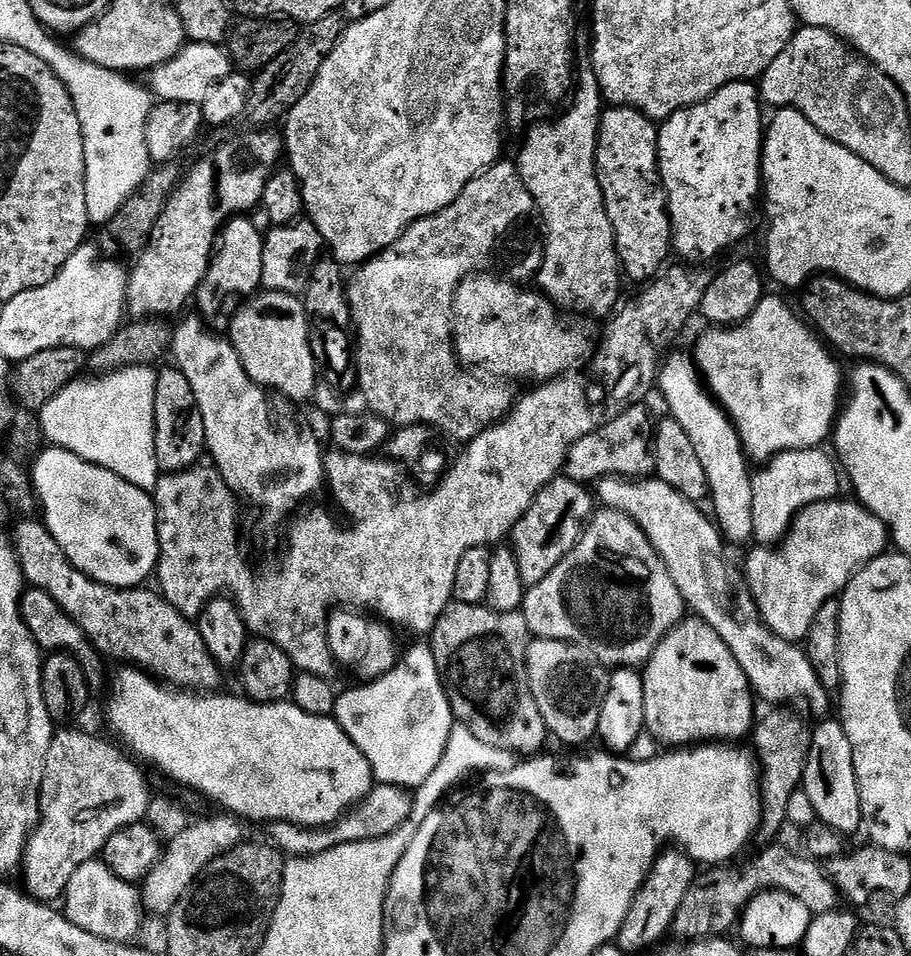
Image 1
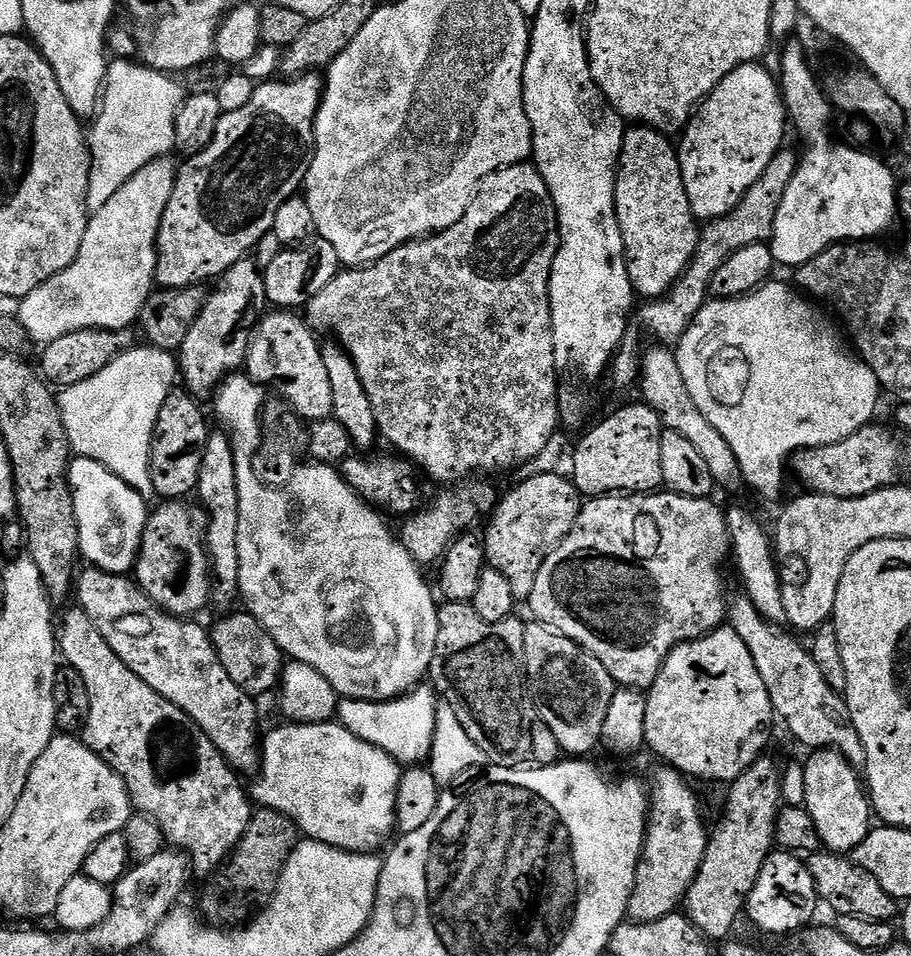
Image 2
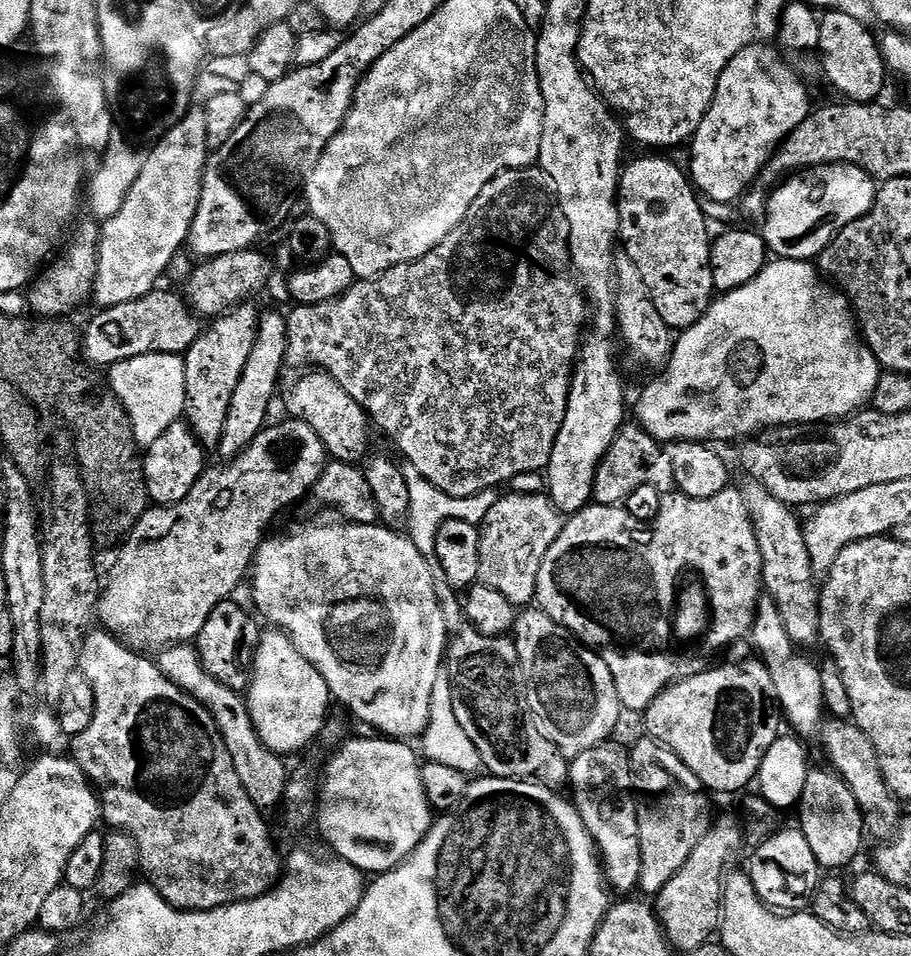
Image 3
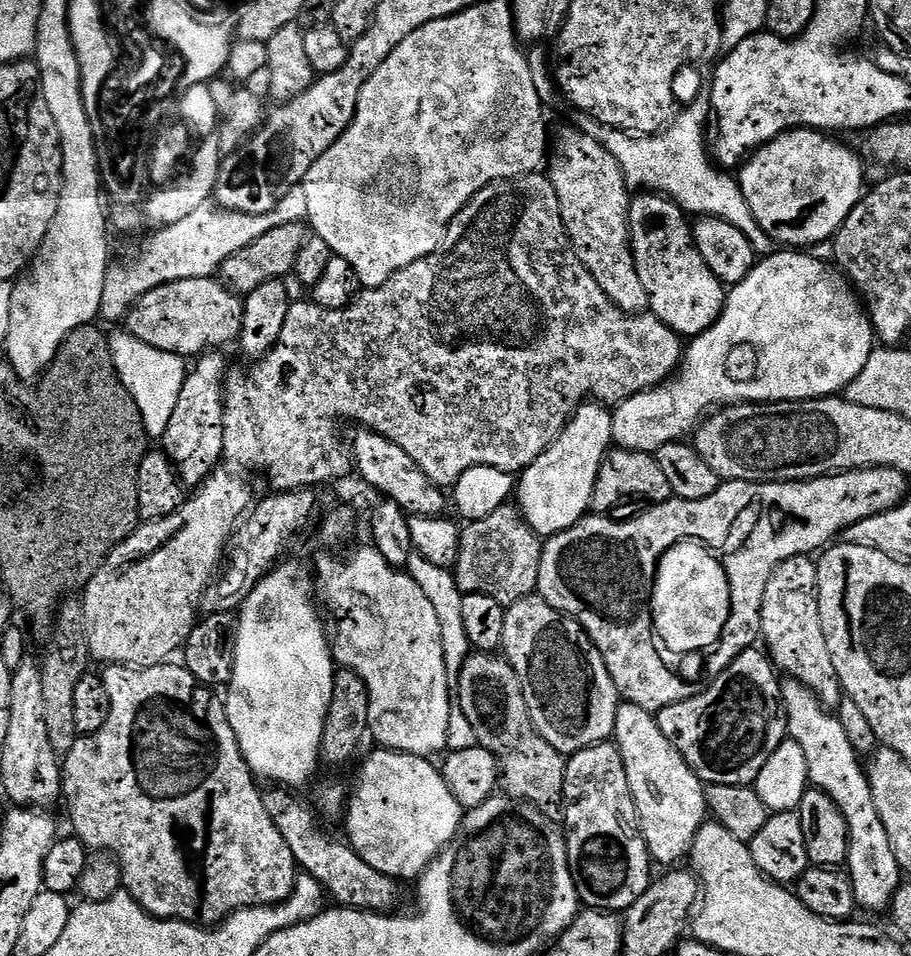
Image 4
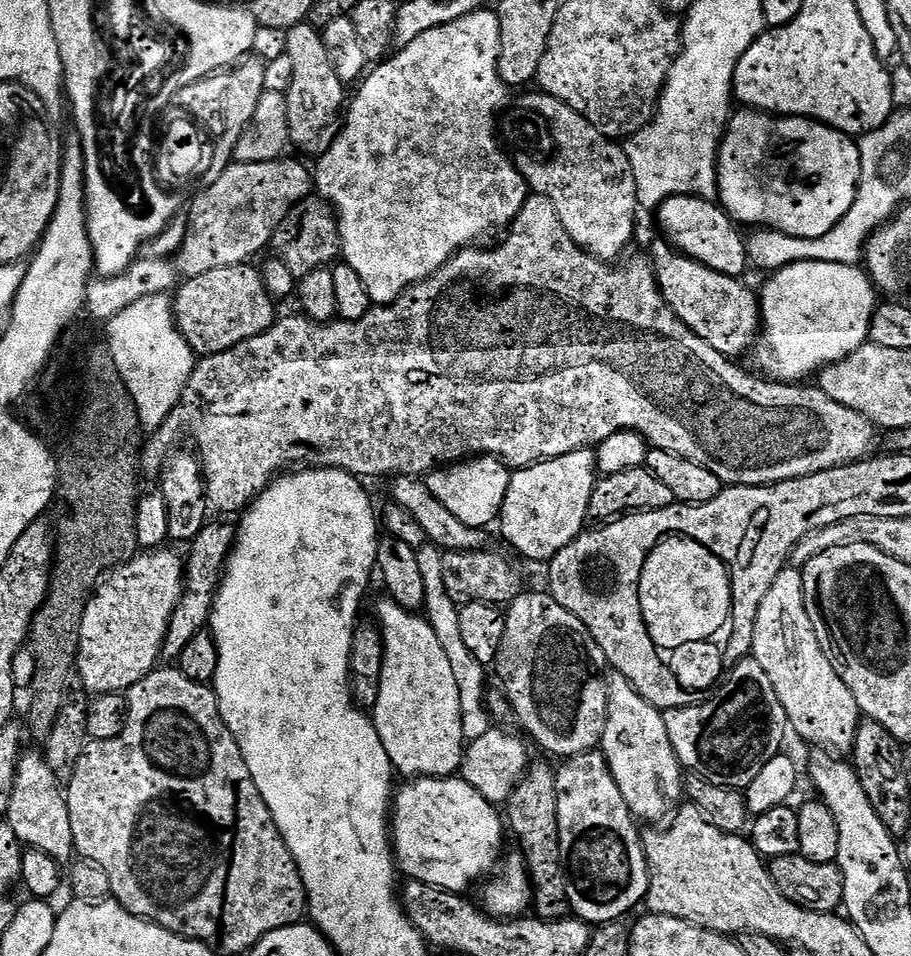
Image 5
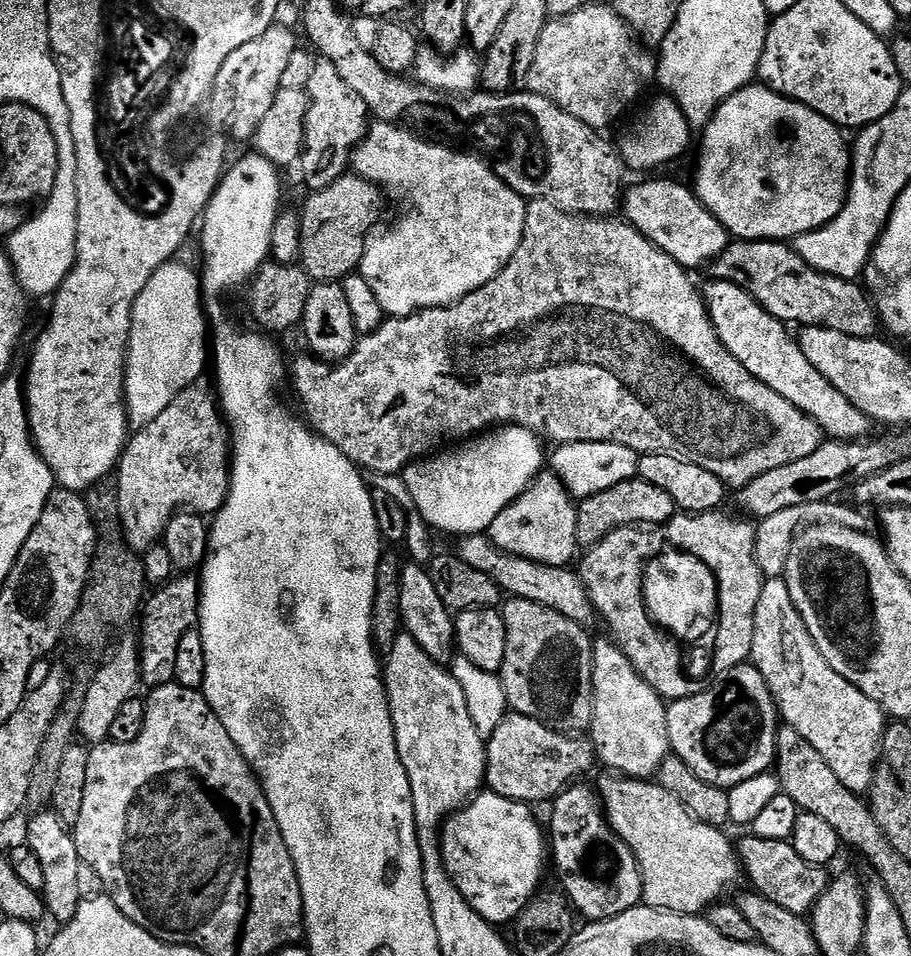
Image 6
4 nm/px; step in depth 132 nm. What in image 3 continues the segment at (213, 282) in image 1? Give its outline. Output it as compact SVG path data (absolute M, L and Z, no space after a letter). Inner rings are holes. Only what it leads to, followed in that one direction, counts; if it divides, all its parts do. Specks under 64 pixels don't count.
M252 302L238 304L231 312L215 317L209 323L212 325L201 331L194 346L190 346L182 356L185 370L183 419L197 441L208 450L215 449L220 441L226 410L230 406L230 398L234 398L234 386L238 386L238 378L256 341L258 311L254 305Z

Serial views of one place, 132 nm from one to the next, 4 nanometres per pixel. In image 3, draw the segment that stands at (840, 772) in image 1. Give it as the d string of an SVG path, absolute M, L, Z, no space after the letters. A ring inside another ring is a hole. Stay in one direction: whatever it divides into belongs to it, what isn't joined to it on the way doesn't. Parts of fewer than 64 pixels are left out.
M809 771L806 790L802 790L802 798L798 805L799 830L806 838L806 842L810 842L810 850L814 850L814 858L818 858L820 867L824 870L840 868L843 864L850 863L859 854L860 843L864 840L865 824L848 783L836 775L835 771L827 771ZM840 807L844 807L844 813L840 816L840 824L836 824L836 816L832 811Z

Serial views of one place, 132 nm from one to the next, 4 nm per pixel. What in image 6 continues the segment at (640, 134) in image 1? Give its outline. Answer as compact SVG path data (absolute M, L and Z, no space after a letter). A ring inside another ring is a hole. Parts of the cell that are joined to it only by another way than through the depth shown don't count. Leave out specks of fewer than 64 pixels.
M713 279L711 283L703 285L702 295L708 309L708 316L716 328L716 336L746 366L746 370L750 370L750 374L754 374L760 382L770 386L776 394L782 394L782 398L786 398L786 402L798 406L798 410L802 410L811 420L815 420L825 437L831 438L833 441L859 441L869 435L867 432L874 428L873 421L869 420L868 415L862 410L858 410L858 406L854 406L854 402L850 402L850 398L846 398L846 394L842 394L838 390L838 386L830 383L812 365L810 358L806 358L801 341L797 337L795 340L788 333L791 332L789 325L769 314L752 295L746 290L742 290L742 286L734 286L730 282L718 279Z

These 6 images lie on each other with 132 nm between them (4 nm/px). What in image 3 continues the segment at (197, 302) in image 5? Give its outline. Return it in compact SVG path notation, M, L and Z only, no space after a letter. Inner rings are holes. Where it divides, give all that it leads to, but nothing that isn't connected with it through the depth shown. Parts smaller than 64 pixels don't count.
M153 290L134 302L97 311L97 316L82 328L82 359L93 369L108 370L126 359L164 353L183 354L199 338L201 317L197 316L179 295Z

